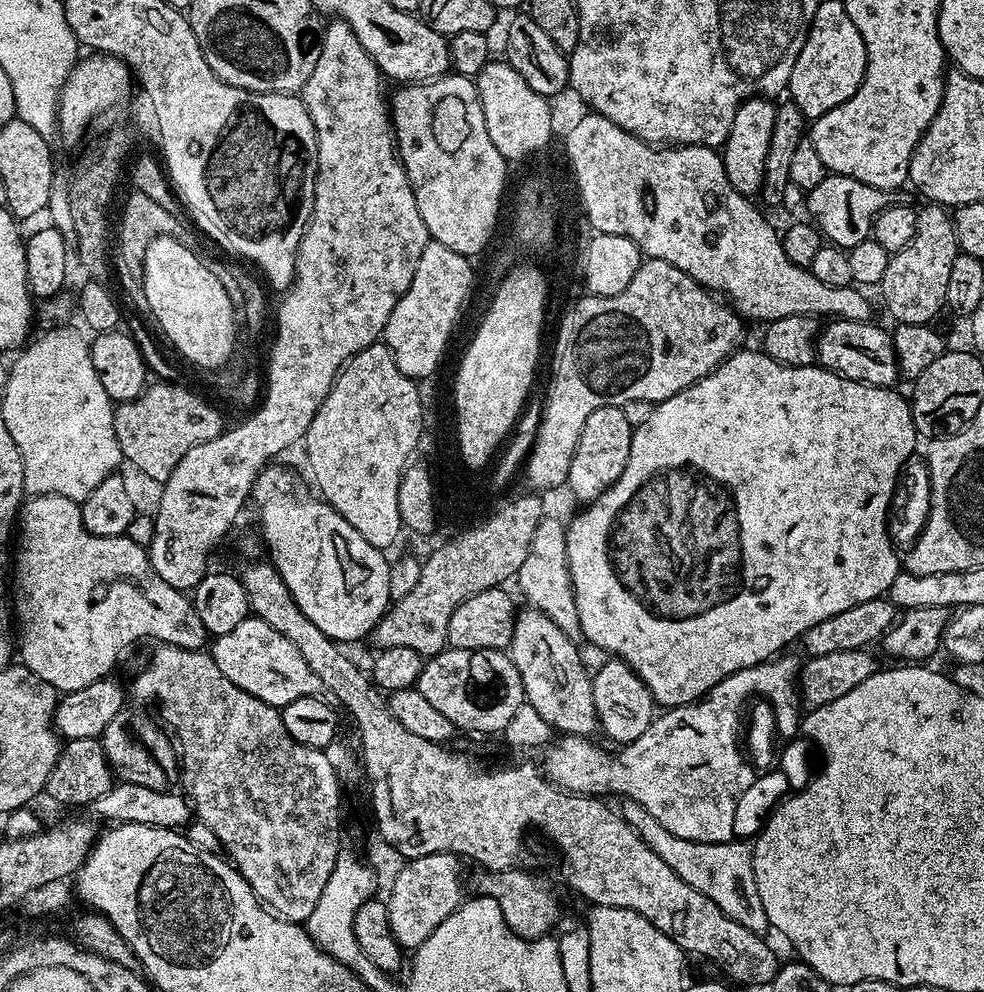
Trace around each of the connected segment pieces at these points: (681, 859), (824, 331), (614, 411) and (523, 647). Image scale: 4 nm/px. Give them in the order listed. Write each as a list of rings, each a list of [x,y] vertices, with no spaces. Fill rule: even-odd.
[[[622,798],[619,804],[618,811],[621,818],[646,842],[647,848],[657,854],[658,858],[666,863],[666,866],[670,866],[686,884],[706,893],[728,918],[733,918],[751,932],[762,934],[769,929],[766,910],[763,909],[762,898],[758,895],[752,847],[748,842],[738,842],[739,840],[726,843],[690,842],[688,839],[670,834],[644,806],[635,800]]]
[[[833,319],[819,329],[814,341],[814,356],[819,367],[829,368],[848,380],[861,380],[879,388],[892,388],[895,380],[902,376],[900,363],[896,361],[896,351],[892,345],[889,329],[879,328],[876,322]]]
[[[602,406],[602,410],[594,410],[594,414],[586,418],[586,426],[582,426],[582,434],[570,462],[566,488],[583,502],[597,500],[620,477],[622,470],[626,470],[626,458],[630,458],[632,429],[630,422],[626,422],[623,407]]]
[[[524,606],[517,611],[510,655],[522,678],[525,701],[534,706],[539,717],[557,733],[592,738],[598,732],[592,676],[584,669],[584,660],[576,645],[575,639],[563,633],[554,622],[545,619],[538,609]]]

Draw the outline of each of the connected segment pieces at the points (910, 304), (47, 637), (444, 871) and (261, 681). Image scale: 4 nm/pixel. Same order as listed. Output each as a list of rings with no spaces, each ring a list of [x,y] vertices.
[[[931,202],[925,203],[916,213],[916,229],[914,230],[914,238],[906,246],[902,246],[902,250],[891,253],[888,257],[888,265],[886,266],[886,274],[882,274],[882,282],[878,285],[878,292],[884,299],[884,304],[888,307],[888,312],[893,316],[893,321],[896,324],[926,324],[931,325],[932,319],[939,314],[940,311],[945,311],[948,299],[946,298],[946,286],[950,286],[950,270],[954,266],[954,258],[958,255],[958,249],[956,246],[956,235],[954,234],[954,222],[952,221],[949,209],[939,204]]]
[[[46,494],[45,496],[29,495],[21,503],[18,517],[18,535],[14,540],[14,624],[18,629],[18,656],[22,663],[42,682],[50,682],[50,686],[56,688],[57,693],[63,694],[82,690],[82,686],[90,686],[90,682],[103,680],[108,672],[116,664],[116,659],[127,650],[131,644],[139,640],[152,640],[162,644],[173,644],[179,648],[203,649],[209,643],[210,637],[206,626],[202,626],[202,618],[198,618],[198,610],[191,599],[188,600],[181,589],[170,586],[170,582],[162,582],[158,574],[154,574],[152,564],[148,561],[148,553],[145,548],[138,546],[126,534],[122,536],[99,536],[90,534],[82,522],[80,504],[70,498],[62,498],[58,494]]]
[[[455,852],[426,854],[422,858],[407,861],[404,869],[392,880],[392,889],[386,895],[390,930],[405,950],[420,947],[450,914],[454,914],[465,899],[466,893],[460,885],[461,857]]]
[[[249,618],[238,622],[230,634],[222,634],[211,641],[210,651],[218,670],[222,670],[234,686],[275,708],[282,710],[303,696],[328,696],[328,688],[322,686],[322,678],[306,666],[306,658],[302,658],[297,648],[287,638],[282,638],[274,626],[266,626],[261,620]]]

